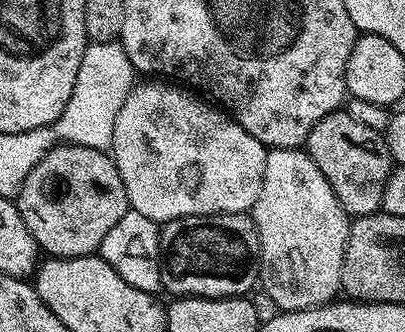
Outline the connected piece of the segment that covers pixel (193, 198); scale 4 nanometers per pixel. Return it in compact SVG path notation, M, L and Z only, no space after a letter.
M137 81L134 82L131 93L127 93L127 101L123 101L123 109L119 109L119 117L115 117L111 154L113 163L119 169L119 177L123 177L130 208L143 213L143 217L152 219L154 223L164 225L173 219L192 215L239 215L252 212L253 206L260 197L260 190L263 189L267 148L259 141L255 141L255 137L251 137L251 133L247 133L243 125L235 122L228 111L198 97L192 90L181 85L174 85L169 81Z

